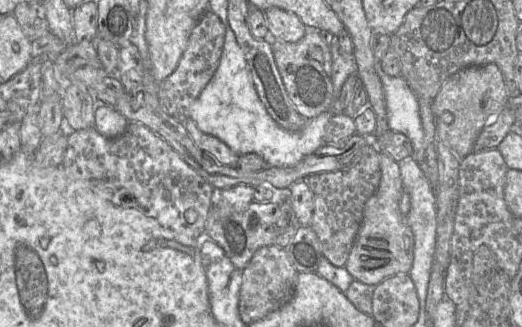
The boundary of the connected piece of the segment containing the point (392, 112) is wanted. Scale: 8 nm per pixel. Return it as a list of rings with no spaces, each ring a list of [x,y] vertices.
[[[375,59],[374,68],[381,80],[385,94],[389,129],[402,133],[411,140],[412,156],[421,166],[424,160],[424,131],[418,98],[401,75],[392,77],[386,74],[380,61]]]

